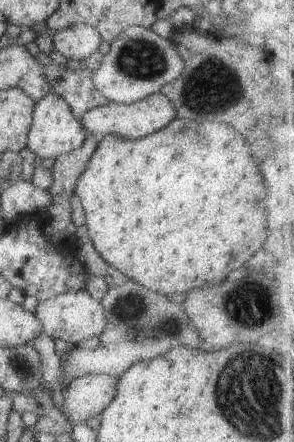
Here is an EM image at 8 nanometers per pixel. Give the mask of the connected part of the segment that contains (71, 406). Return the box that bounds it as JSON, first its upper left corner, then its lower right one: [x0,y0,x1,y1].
[63,373,118,422]

